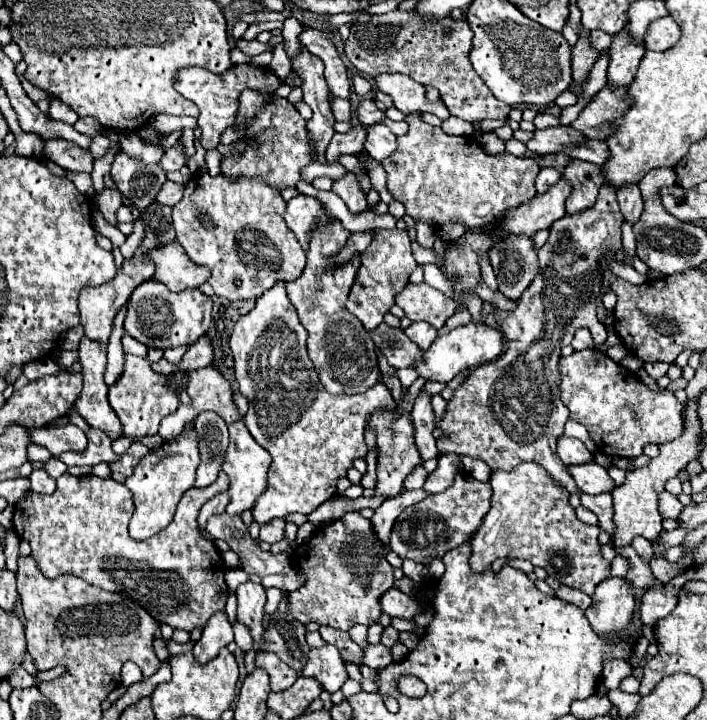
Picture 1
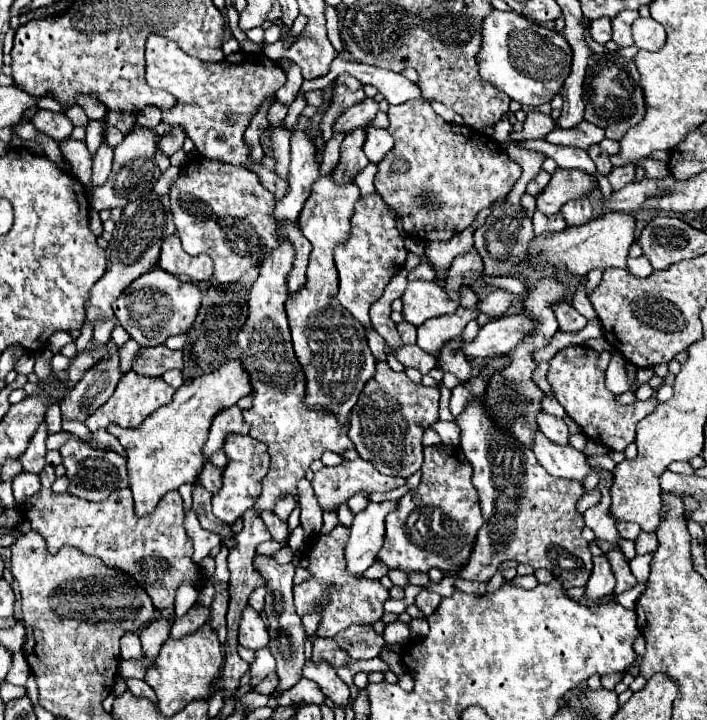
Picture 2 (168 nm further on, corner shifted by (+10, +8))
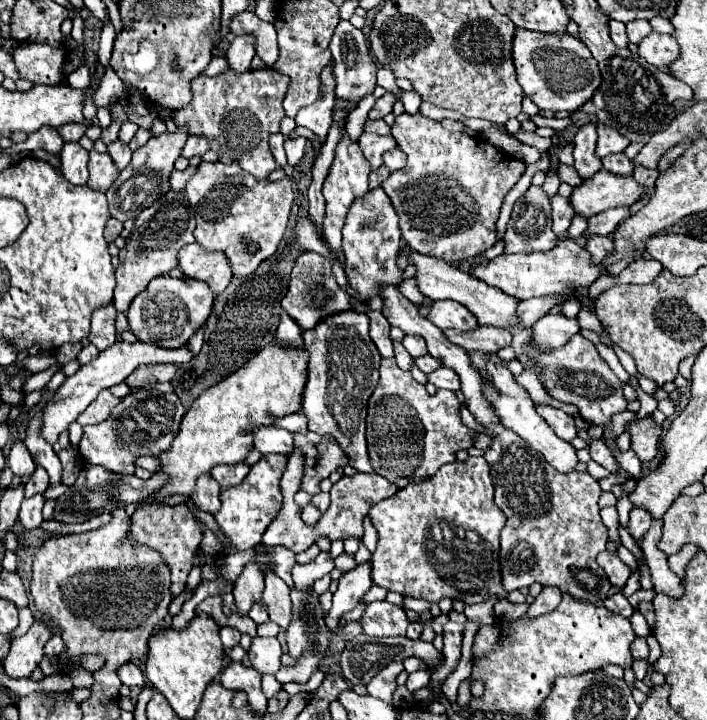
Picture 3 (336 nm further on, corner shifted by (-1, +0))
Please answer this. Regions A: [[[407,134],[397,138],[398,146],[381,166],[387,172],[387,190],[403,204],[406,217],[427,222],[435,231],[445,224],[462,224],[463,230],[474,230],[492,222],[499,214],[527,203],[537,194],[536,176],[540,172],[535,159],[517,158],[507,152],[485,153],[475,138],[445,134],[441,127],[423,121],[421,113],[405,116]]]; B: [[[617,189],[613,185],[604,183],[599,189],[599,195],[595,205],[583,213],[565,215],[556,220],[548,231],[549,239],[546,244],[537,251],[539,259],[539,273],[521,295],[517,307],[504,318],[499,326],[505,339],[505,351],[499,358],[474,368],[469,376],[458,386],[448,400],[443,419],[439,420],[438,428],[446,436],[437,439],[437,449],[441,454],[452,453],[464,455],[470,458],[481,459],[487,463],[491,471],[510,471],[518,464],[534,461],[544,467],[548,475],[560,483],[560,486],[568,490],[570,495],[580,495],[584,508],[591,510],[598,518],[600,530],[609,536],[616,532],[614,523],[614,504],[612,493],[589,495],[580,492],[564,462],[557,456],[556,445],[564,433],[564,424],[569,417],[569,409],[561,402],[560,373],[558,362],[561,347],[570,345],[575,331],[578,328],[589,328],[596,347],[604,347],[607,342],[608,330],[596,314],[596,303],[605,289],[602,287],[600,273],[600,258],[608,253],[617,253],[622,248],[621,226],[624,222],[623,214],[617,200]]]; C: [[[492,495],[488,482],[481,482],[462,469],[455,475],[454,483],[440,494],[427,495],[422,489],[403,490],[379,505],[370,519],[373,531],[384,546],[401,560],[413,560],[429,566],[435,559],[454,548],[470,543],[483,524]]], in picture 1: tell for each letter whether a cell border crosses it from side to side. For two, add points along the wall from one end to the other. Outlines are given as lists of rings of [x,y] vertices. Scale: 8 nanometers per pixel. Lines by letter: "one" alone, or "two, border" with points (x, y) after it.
A: one
B: one
C: two, border (428, 495), (420, 501), (409, 505), (395, 519), (390, 532), (388, 546)

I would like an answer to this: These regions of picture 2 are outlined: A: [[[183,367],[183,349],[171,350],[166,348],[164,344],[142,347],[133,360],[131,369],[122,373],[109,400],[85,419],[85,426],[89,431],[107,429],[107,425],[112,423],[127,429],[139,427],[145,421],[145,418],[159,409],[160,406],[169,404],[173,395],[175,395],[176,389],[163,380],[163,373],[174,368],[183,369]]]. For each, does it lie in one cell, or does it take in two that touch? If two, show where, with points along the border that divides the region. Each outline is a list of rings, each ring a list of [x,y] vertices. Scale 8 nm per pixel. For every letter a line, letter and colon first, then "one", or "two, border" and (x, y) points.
A: two, border (131, 369), (144, 375), (161, 377)

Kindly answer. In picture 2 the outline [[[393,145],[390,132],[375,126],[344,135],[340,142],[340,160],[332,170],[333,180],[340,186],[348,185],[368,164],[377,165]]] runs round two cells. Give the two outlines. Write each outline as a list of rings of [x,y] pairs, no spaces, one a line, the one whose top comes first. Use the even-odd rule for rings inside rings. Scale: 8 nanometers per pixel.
[[[369,126],[365,129],[365,142],[362,146],[366,158],[376,164],[393,148],[394,139],[390,132],[383,128]]]
[[[357,129],[344,135],[344,139],[340,142],[340,160],[332,170],[333,180],[338,185],[348,185],[348,182],[354,181],[360,170],[370,164],[362,148],[365,137],[365,129]]]

